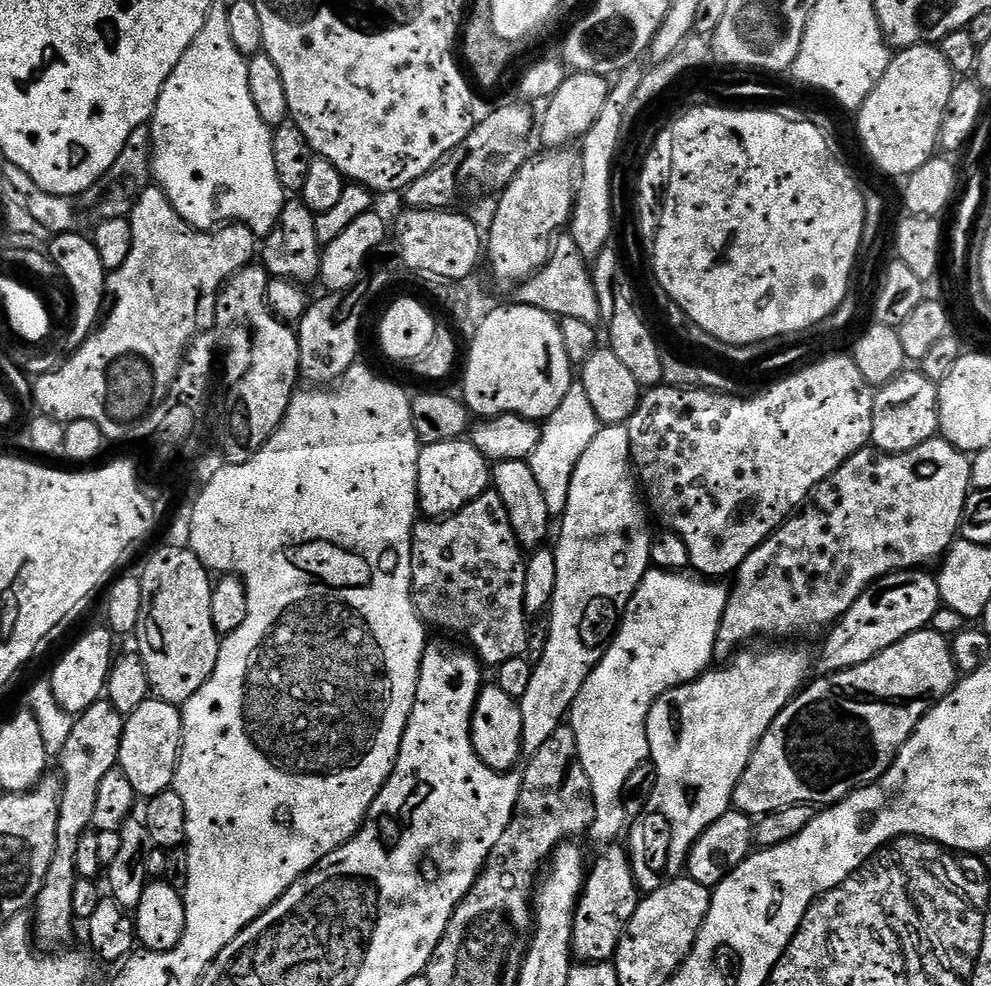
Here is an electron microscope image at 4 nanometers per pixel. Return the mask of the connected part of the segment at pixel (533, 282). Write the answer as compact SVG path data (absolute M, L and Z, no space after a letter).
M570 234L556 237L551 258L540 267L540 271L532 279L523 281L515 292L515 299L519 303L529 304L543 312L549 312L554 317L579 318L582 322L594 325L601 323L600 303L594 290L589 261L585 260Z

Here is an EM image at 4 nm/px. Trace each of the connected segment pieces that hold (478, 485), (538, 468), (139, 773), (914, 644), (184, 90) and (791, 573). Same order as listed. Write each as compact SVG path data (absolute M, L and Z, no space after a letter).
M471 439L434 442L421 447L418 458L418 508L425 517L451 516L489 491L491 483L490 461L472 445Z
M573 382L570 390L566 390L566 398L562 398L558 410L554 410L554 414L550 414L547 420L543 421L538 450L534 450L528 465L530 470L534 470L538 486L542 486L546 506L553 517L563 517L564 508L568 505L568 491L574 478L574 470L601 427L598 414L594 414L594 406L590 406L590 398L586 395L584 385L579 382Z
M147 698L126 716L118 766L126 778L130 778L130 786L134 786L137 797L156 796L173 787L183 738L184 717L181 709L175 704L167 704L165 700Z
M931 626L924 628L921 632L915 632L906 638L902 638L902 642L894 642L894 646L890 646L886 650L882 650L882 654L870 658L870 662L862 662L862 666L847 668L841 672L834 673L833 676L822 676L813 679L807 687L797 692L795 698L778 713L772 725L766 730L764 737L756 743L756 749L752 752L750 762L746 766L746 770L742 774L742 778L732 795L735 811L744 812L747 816L753 818L759 818L769 816L770 813L777 812L778 810L786 810L790 806L798 806L799 804L807 804L809 806L817 806L816 804L820 804L819 806L839 804L851 792L856 792L859 788L870 786L874 781L882 779L888 773L888 768L896 761L896 755L900 752L900 747L912 737L912 731L916 729L918 722L922 722L924 715L935 704L940 704L942 698L946 698L951 694L957 683L958 673L956 663L952 657L952 646L949 637L936 632Z
M213 6L208 12L208 21L202 26L202 30L198 30L198 38L194 38L194 42L190 42L190 50L186 50L186 54L182 54L182 62L178 62L178 66L174 66L170 78L166 78L166 86L162 86L162 94L156 103L156 113L152 115L150 127L152 129L152 174L155 183L164 191L166 198L170 198L174 210L178 210L178 214L182 214L182 218L188 225L201 230L215 230L235 222L246 224L250 230L254 230L257 238L266 238L270 234L274 222L278 222L280 212L285 206L286 193L282 182L278 182L277 172L274 171L273 129L268 128L266 122L262 122L262 118L258 118L258 109L254 106L254 98L250 98L248 60L234 46L234 38L230 38L227 7Z
M933 438L922 442L922 446L914 446L914 450L909 452L881 452L868 446L861 448L829 480L825 480L812 493L803 511L785 520L768 539L764 540L744 559L742 566L736 569L734 573L736 585L731 585L728 594L728 605L718 630L718 638L716 639L717 653L723 654L723 652L728 651L728 653L731 653L733 650L747 645L744 643L747 640L754 639L755 636L808 636L811 632L821 631L820 633L823 633L825 630L831 629L837 620L842 619L846 614L846 610L850 610L850 606L854 606L854 602L858 597L869 586L881 580L883 576L889 576L892 572L920 570L928 566L931 560L933 562L939 561L961 531L962 521L965 519L968 507L968 494L971 488L972 461L969 453L959 452L953 444L946 442L942 438Z

